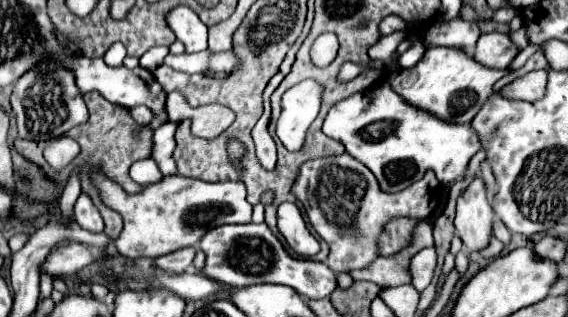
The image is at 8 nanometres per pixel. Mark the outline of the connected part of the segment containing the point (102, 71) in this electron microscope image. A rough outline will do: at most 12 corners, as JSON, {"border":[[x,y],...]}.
{"border":[[66,59],[82,93],[114,105],[146,105],[152,129],[168,121],[166,93],[148,69]]}

